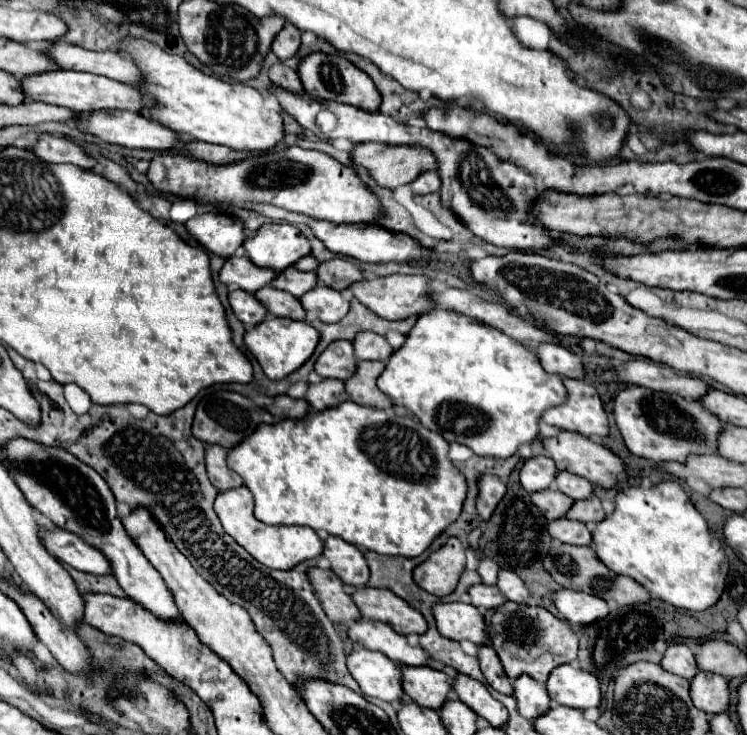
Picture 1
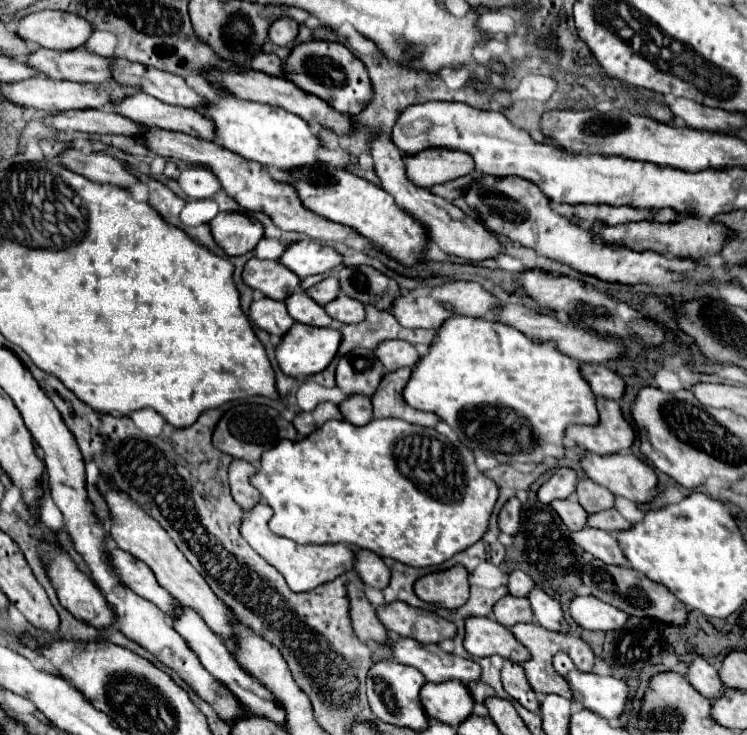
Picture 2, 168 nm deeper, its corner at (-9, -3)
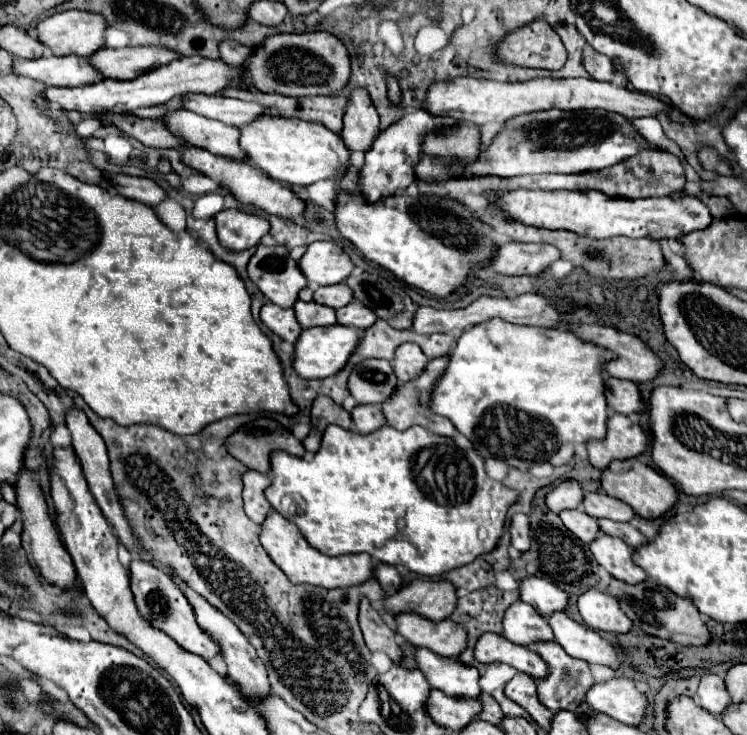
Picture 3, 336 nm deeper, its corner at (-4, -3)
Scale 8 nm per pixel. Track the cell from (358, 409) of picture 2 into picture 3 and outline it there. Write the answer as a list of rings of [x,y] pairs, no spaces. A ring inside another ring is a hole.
[[[355,406],[353,412],[351,412],[351,418],[353,418],[353,424],[355,424],[355,430],[359,434],[371,434],[383,426],[387,426],[387,420],[381,412],[381,406]]]

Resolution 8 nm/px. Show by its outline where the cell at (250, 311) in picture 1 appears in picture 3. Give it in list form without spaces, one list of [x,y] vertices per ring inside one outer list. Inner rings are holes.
[[[265,304],[261,308],[261,320],[269,326],[269,330],[273,330],[275,334],[279,334],[283,340],[295,344],[299,334],[303,332],[301,324],[295,318],[295,310],[285,310],[279,308],[275,304]]]

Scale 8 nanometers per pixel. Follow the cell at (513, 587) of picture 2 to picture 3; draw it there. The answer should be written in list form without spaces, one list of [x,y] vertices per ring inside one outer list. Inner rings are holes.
[[[529,576],[521,582],[521,600],[531,604],[541,616],[551,616],[553,612],[565,612],[569,606],[569,594],[549,580]]]

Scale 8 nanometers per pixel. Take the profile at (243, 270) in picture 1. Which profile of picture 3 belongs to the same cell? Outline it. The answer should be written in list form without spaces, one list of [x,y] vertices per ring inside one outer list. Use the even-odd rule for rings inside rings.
[[[259,244],[255,256],[249,260],[247,274],[255,286],[281,308],[293,308],[299,292],[309,284],[285,246]]]

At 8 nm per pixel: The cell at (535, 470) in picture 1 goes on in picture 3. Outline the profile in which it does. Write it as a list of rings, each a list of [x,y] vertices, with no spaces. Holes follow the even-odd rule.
[[[563,480],[559,482],[559,486],[555,486],[549,494],[547,494],[547,506],[553,512],[563,512],[563,510],[573,510],[579,508],[583,502],[583,488],[575,482],[575,480]]]

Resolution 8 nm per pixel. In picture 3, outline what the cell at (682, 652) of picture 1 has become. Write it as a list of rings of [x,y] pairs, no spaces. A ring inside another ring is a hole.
[[[703,674],[699,690],[695,694],[695,704],[711,712],[713,716],[721,716],[731,704],[731,696],[725,688],[723,678],[717,674]]]

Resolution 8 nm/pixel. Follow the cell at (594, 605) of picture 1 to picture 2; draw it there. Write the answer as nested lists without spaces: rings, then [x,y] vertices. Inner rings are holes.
[[[576,596],[570,602],[570,614],[574,622],[586,630],[618,630],[628,620],[626,612],[594,596]]]

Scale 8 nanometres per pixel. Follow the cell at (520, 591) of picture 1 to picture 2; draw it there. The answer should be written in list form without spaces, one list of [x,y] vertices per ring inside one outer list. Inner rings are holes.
[[[532,588],[528,594],[528,600],[534,612],[534,620],[540,626],[548,630],[562,630],[562,608],[554,598],[550,598],[540,588]]]

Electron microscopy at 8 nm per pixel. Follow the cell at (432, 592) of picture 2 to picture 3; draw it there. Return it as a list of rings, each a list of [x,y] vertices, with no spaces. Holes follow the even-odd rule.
[[[413,580],[399,592],[383,598],[383,608],[391,612],[391,616],[399,616],[403,612],[421,614],[431,622],[441,622],[451,616],[457,606],[457,592],[453,584],[447,580]]]

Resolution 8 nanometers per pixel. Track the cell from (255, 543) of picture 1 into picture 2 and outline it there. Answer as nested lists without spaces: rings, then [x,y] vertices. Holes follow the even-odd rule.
[[[258,502],[252,510],[248,510],[240,522],[240,534],[244,536],[244,540],[262,556],[268,560],[268,564],[272,564],[286,580],[288,586],[294,592],[304,592],[304,590],[312,590],[322,582],[330,582],[336,576],[340,576],[342,572],[352,568],[352,560],[354,560],[354,552],[350,546],[346,544],[296,544],[284,536],[278,536],[274,532],[268,530],[268,520],[272,516],[272,508],[268,504]]]

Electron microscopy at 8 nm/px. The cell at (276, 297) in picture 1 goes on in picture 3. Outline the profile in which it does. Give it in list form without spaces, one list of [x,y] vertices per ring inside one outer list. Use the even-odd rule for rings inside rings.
[[[297,302],[293,306],[295,314],[297,314],[297,320],[303,328],[311,328],[311,326],[331,326],[331,324],[337,324],[337,316],[335,316],[335,310],[333,308],[327,308],[327,306],[321,306],[317,302]]]

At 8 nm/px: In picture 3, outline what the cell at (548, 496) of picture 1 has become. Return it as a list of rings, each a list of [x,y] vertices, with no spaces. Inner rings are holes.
[[[565,510],[559,514],[563,524],[579,538],[583,540],[585,544],[589,544],[591,540],[597,538],[597,534],[601,532],[599,530],[599,522],[593,520],[589,514],[581,512],[581,510]]]

